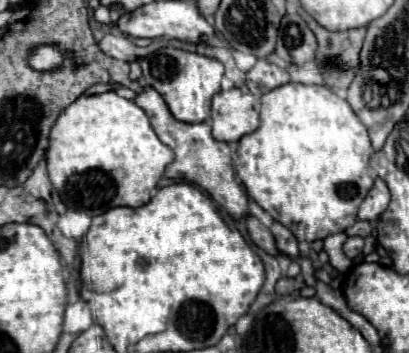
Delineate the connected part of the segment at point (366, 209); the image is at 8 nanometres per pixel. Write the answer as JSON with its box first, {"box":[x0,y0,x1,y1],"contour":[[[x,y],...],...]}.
{"box":[358,178,390,222],"contour":[[[376,178],[372,190],[368,192],[366,200],[362,202],[362,206],[360,206],[360,210],[358,210],[358,218],[360,218],[360,220],[368,220],[368,222],[378,220],[378,216],[386,210],[388,202],[390,202],[388,186],[382,182],[382,178]]]}

